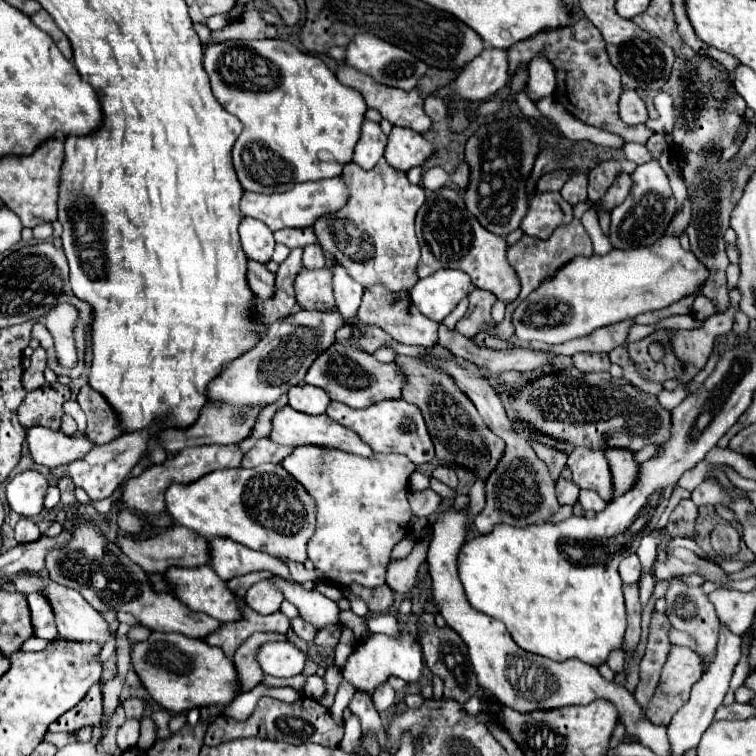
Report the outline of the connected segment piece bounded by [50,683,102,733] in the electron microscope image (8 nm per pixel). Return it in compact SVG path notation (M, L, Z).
M94 683L88 691L88 695L72 707L72 711L66 711L56 723L50 725L50 731L78 731L86 725L98 725L102 721L102 687L100 683Z

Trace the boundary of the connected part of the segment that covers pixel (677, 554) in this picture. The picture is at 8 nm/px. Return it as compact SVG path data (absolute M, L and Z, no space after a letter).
M684 547L674 549L668 555L666 563L656 561L656 565L654 565L656 579L674 579L674 577L682 577L682 575L692 575L692 573L698 573L706 581L712 581L718 585L724 585L730 581L728 573L722 567L718 567L716 563L712 563L708 559L698 557L694 551L684 549Z

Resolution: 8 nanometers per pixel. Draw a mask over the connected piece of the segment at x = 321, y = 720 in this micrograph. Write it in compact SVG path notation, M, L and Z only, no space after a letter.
M262 697L254 709L254 713L246 719L246 721L236 721L232 717L218 717L212 721L212 725L206 731L204 743L206 745L220 745L222 741L232 741L232 739L240 739L240 737L264 737L264 739L274 739L274 741L286 741L292 745L300 745L300 743L318 743L324 747L338 747L340 739L344 735L344 727L338 727L332 717L330 711L320 705L316 699L310 697L302 697L294 703L284 703L278 701L274 697Z

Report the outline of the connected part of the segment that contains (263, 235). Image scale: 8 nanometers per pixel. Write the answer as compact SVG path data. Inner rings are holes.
M244 217L240 221L240 243L248 259L254 259L260 263L270 261L274 251L274 237L264 223L252 217Z

